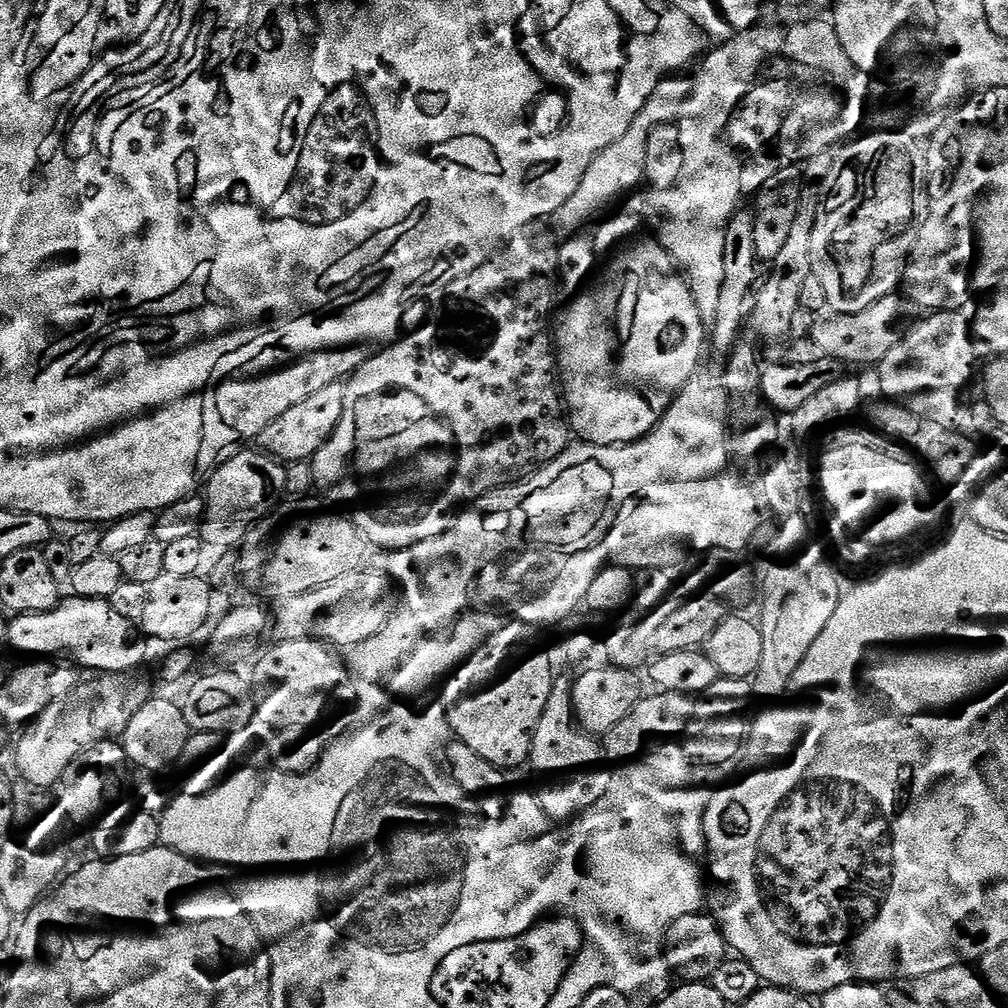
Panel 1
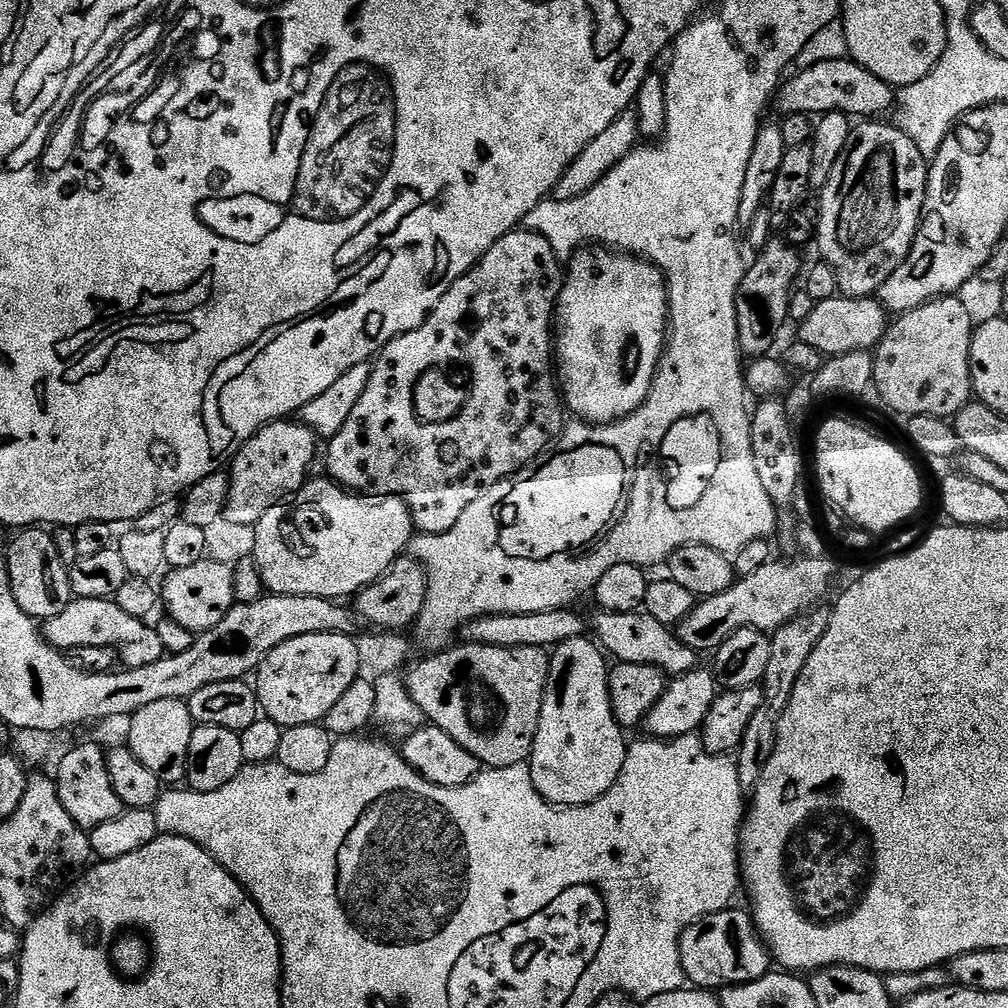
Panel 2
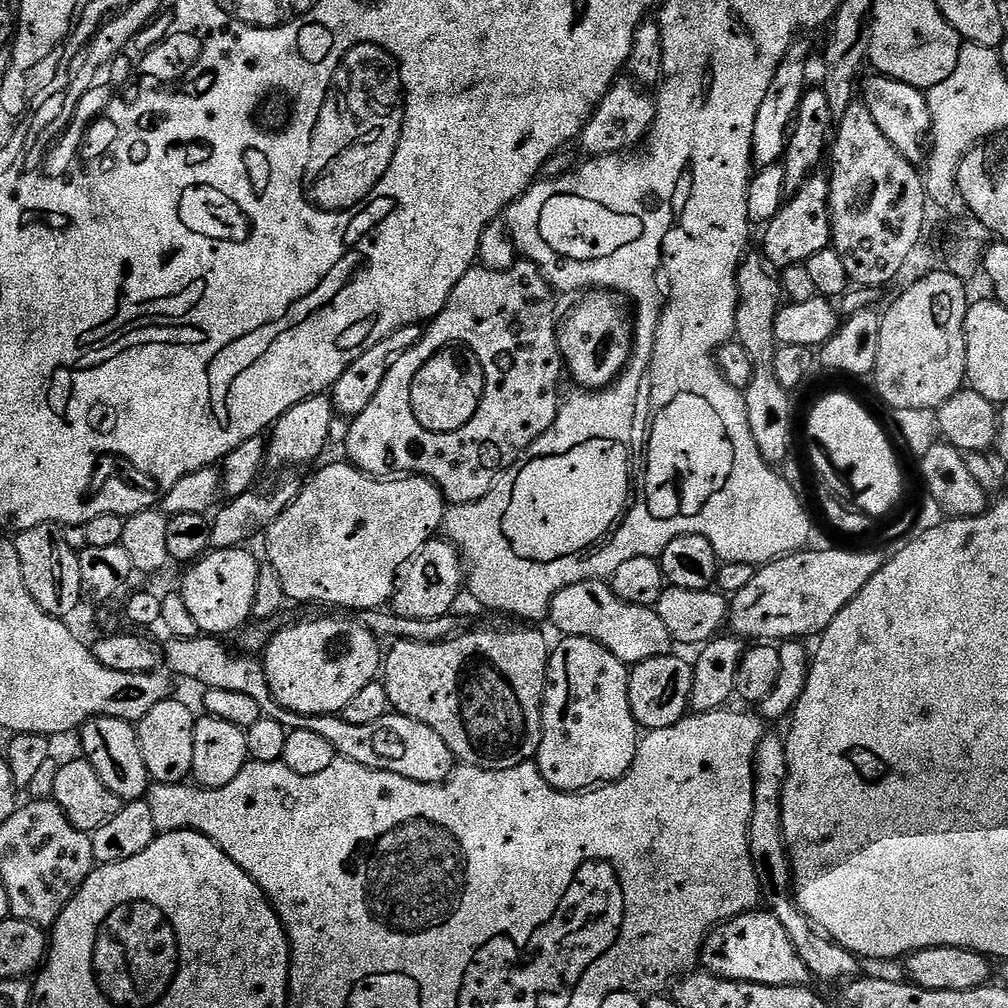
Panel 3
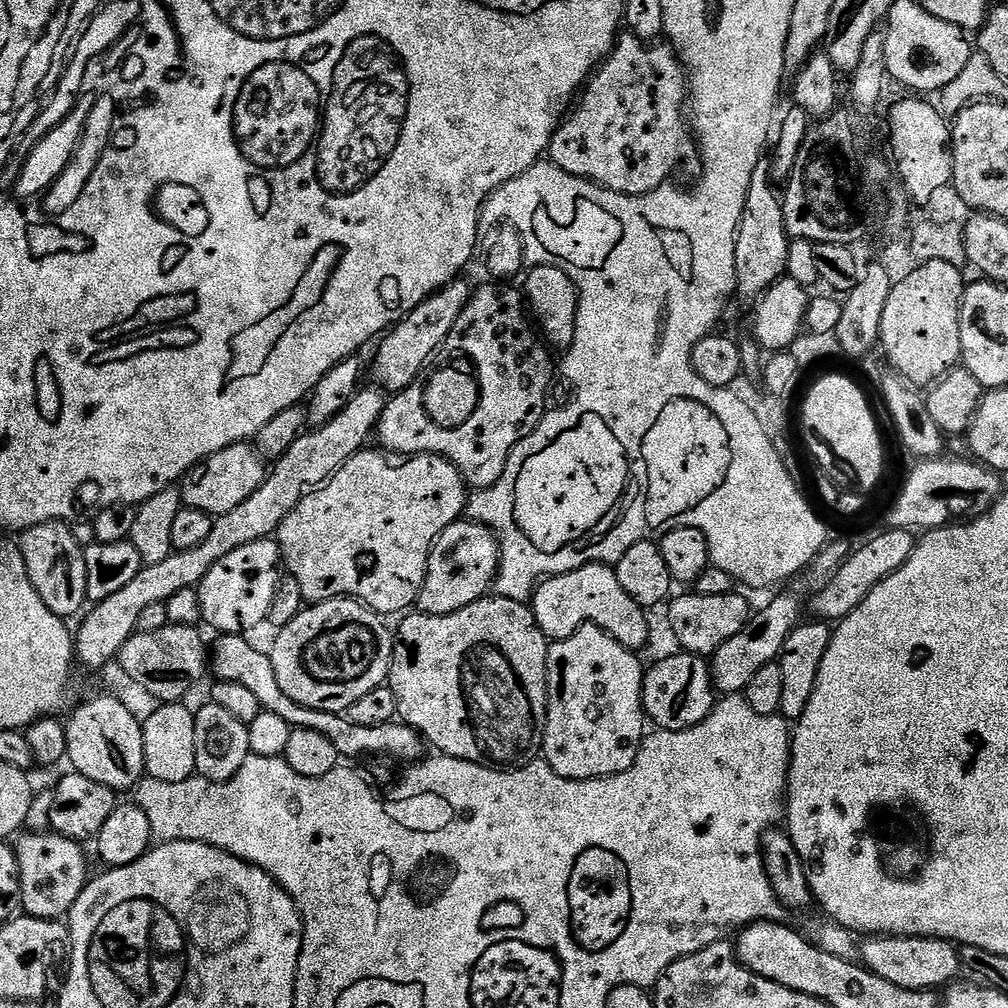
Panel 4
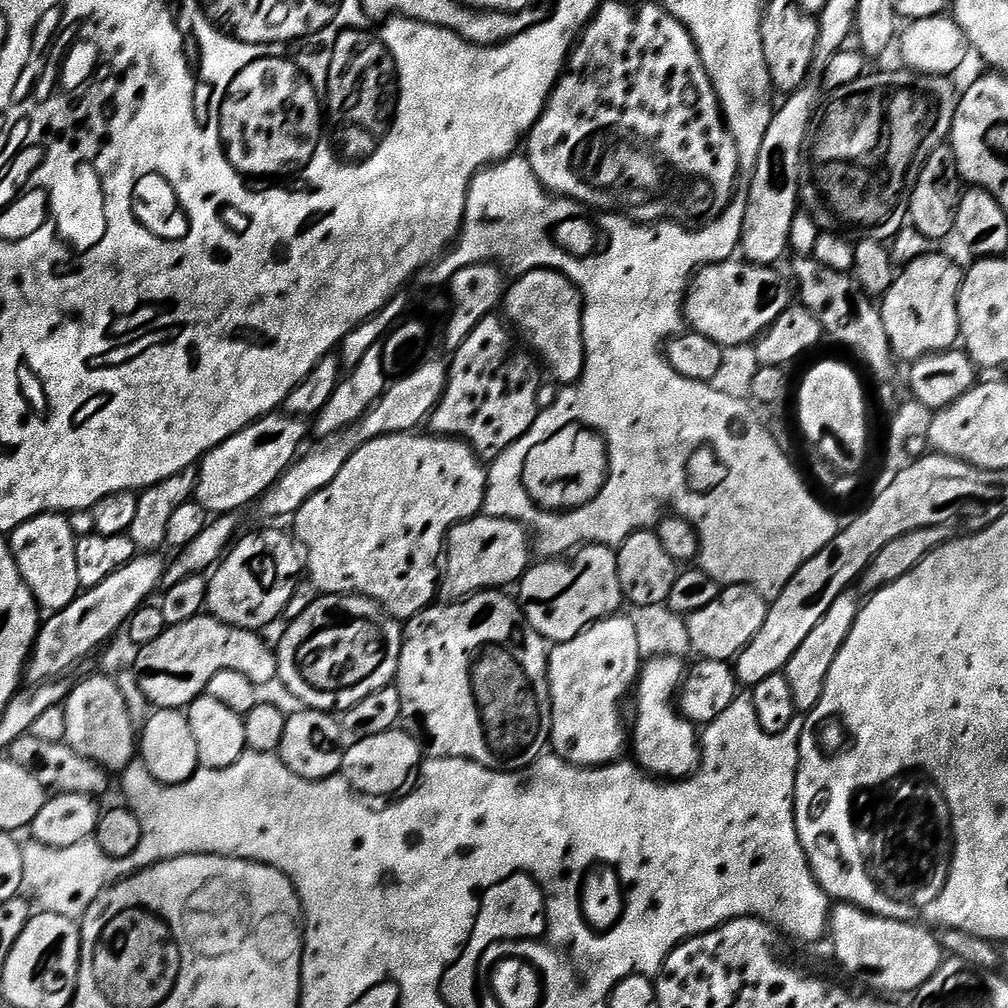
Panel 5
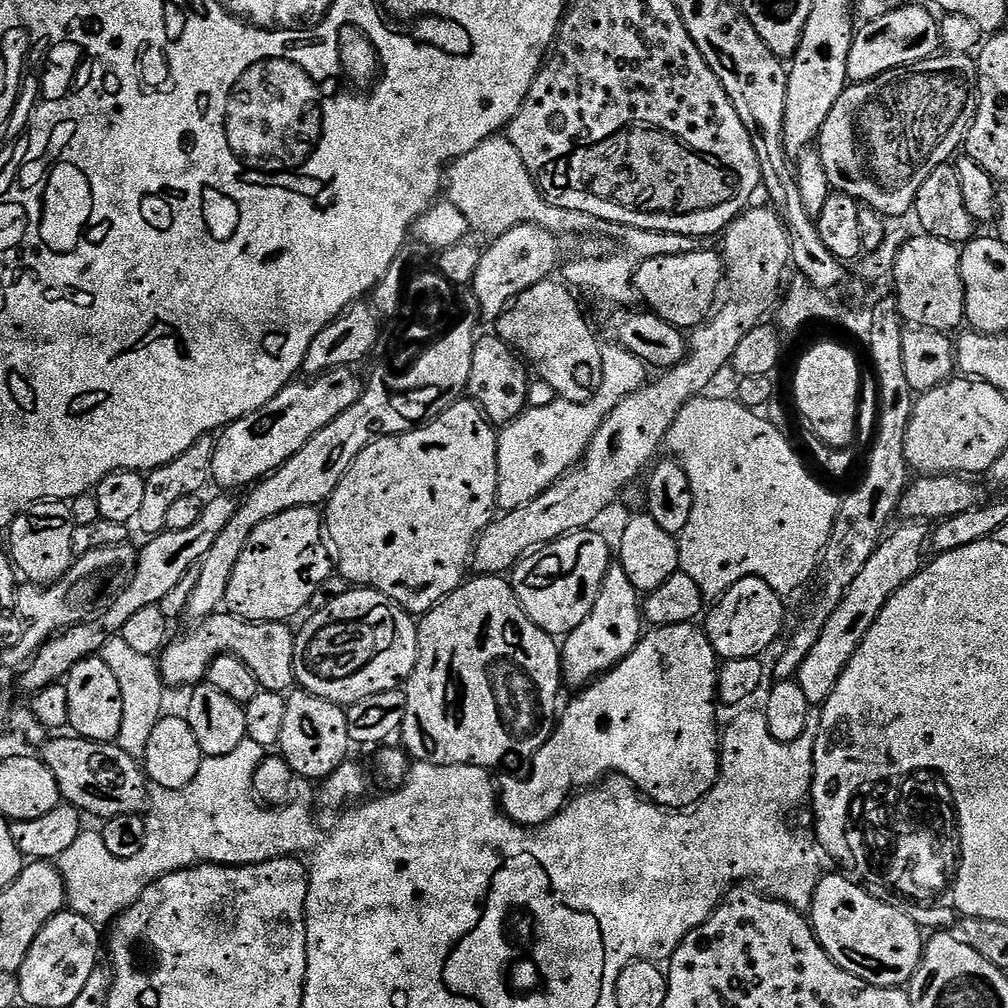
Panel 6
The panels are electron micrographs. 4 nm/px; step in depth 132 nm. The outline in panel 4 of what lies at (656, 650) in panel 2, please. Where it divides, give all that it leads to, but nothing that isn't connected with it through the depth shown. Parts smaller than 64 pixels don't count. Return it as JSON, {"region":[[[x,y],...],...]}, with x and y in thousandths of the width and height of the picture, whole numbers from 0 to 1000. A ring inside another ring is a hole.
{"region":[[[582,560],[568,567],[537,575],[529,586],[526,602],[534,621],[548,637],[565,633],[565,629],[572,627],[578,619],[589,619],[597,626],[605,628],[614,639],[622,643],[636,645],[635,643],[643,639],[644,608],[636,603],[633,597],[629,597],[629,593],[625,593],[621,585],[617,585],[617,577],[613,577],[610,563],[605,560]]]}

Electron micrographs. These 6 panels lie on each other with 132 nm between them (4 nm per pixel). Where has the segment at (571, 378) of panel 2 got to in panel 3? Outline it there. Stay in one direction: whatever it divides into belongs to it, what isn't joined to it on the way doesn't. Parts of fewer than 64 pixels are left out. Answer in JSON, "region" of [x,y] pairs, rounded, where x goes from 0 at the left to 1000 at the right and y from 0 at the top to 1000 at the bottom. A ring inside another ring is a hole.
{"region":[[[583,288],[572,300],[571,306],[563,310],[563,314],[554,321],[556,335],[556,355],[560,358],[563,372],[567,372],[579,387],[598,387],[615,376],[615,370],[623,364],[627,355],[627,338],[629,336],[629,321],[625,310],[619,307],[620,299],[607,288]]]}

